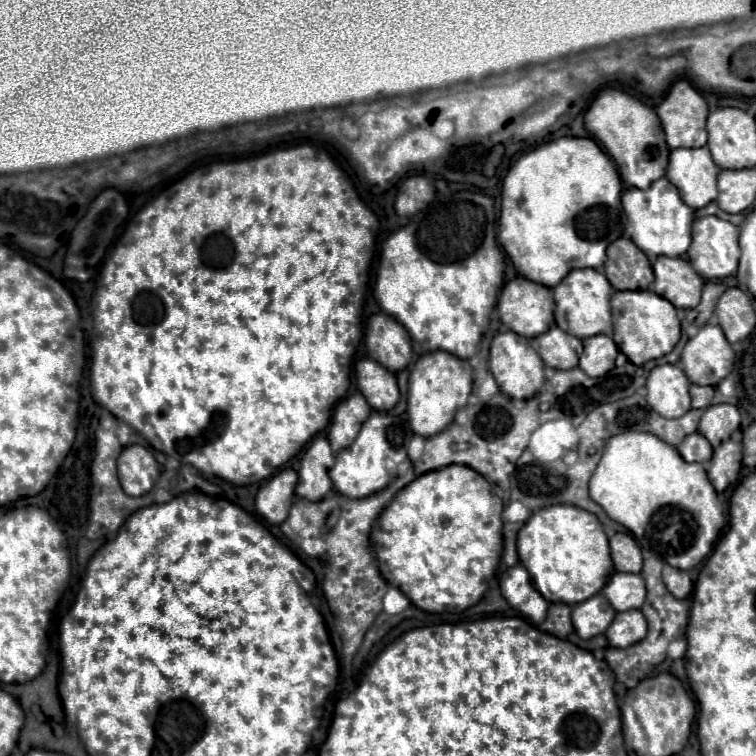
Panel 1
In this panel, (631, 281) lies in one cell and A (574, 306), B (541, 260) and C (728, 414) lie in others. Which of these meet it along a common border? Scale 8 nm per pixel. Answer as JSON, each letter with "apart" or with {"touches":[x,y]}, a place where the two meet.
{"A":{"touches":[608,280]},"B":{"touches":[606,250]},"C":"apart"}

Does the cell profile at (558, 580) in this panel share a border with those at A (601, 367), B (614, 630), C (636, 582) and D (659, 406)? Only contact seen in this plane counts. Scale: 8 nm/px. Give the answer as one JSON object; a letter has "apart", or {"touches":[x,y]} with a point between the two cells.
{"A":"apart","B":"apart","C":{"touches":[607,581]},"D":"apart"}

